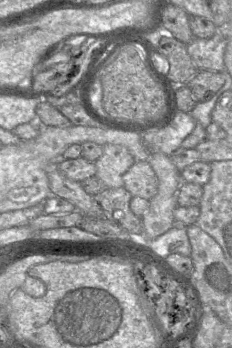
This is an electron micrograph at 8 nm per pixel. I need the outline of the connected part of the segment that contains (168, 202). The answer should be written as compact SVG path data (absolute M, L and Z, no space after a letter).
M150 152L149 163L158 180L158 190L149 201L149 208L142 216L142 221L144 236L154 239L175 225L178 190L184 181L171 156Z

